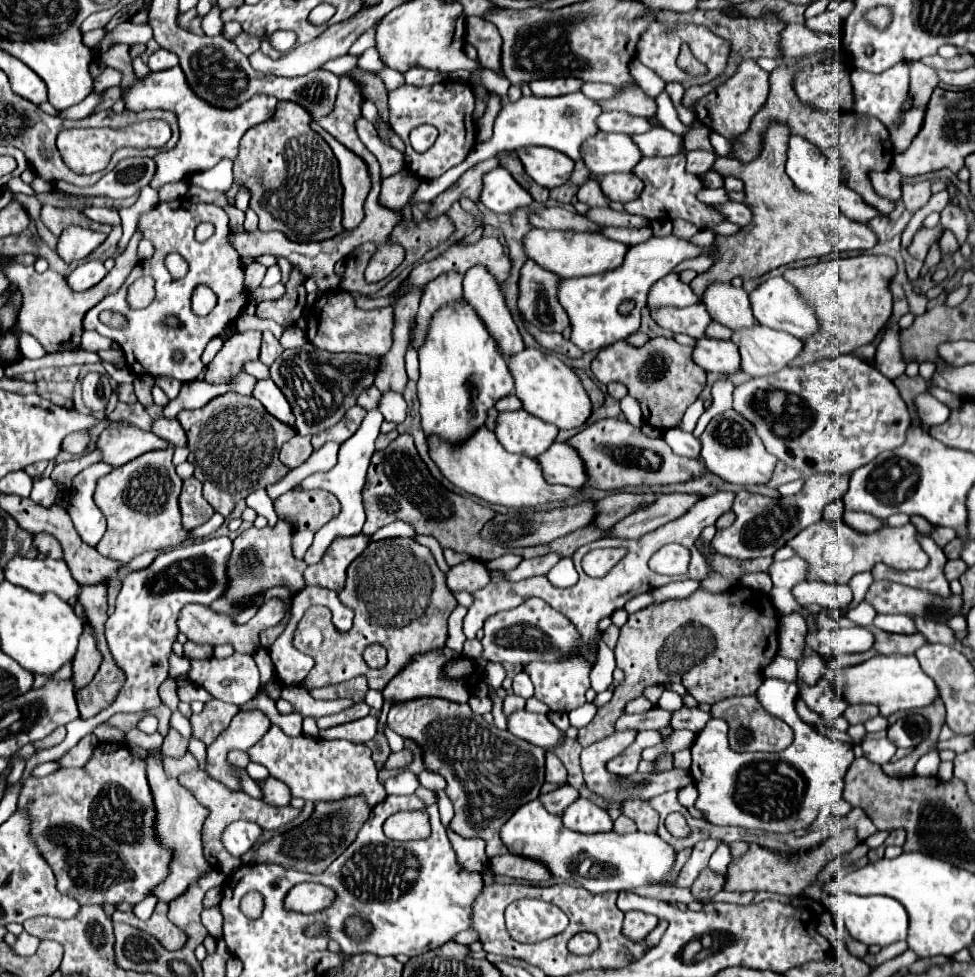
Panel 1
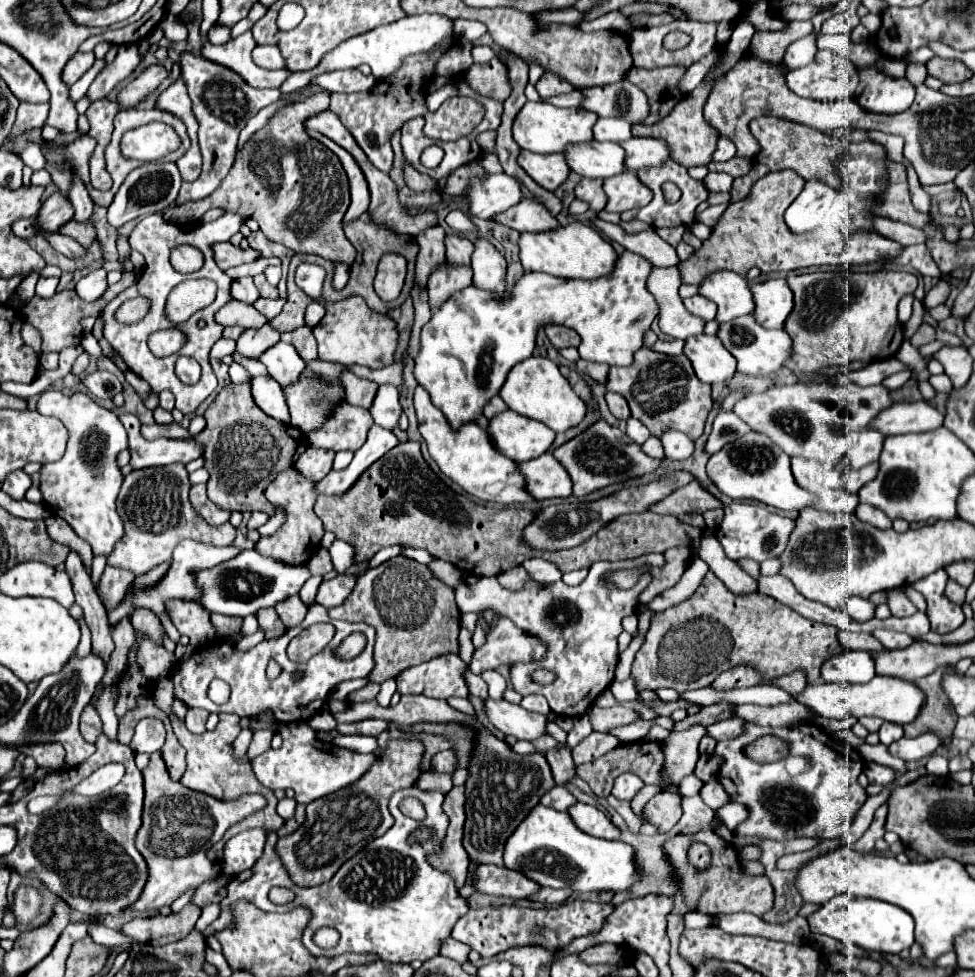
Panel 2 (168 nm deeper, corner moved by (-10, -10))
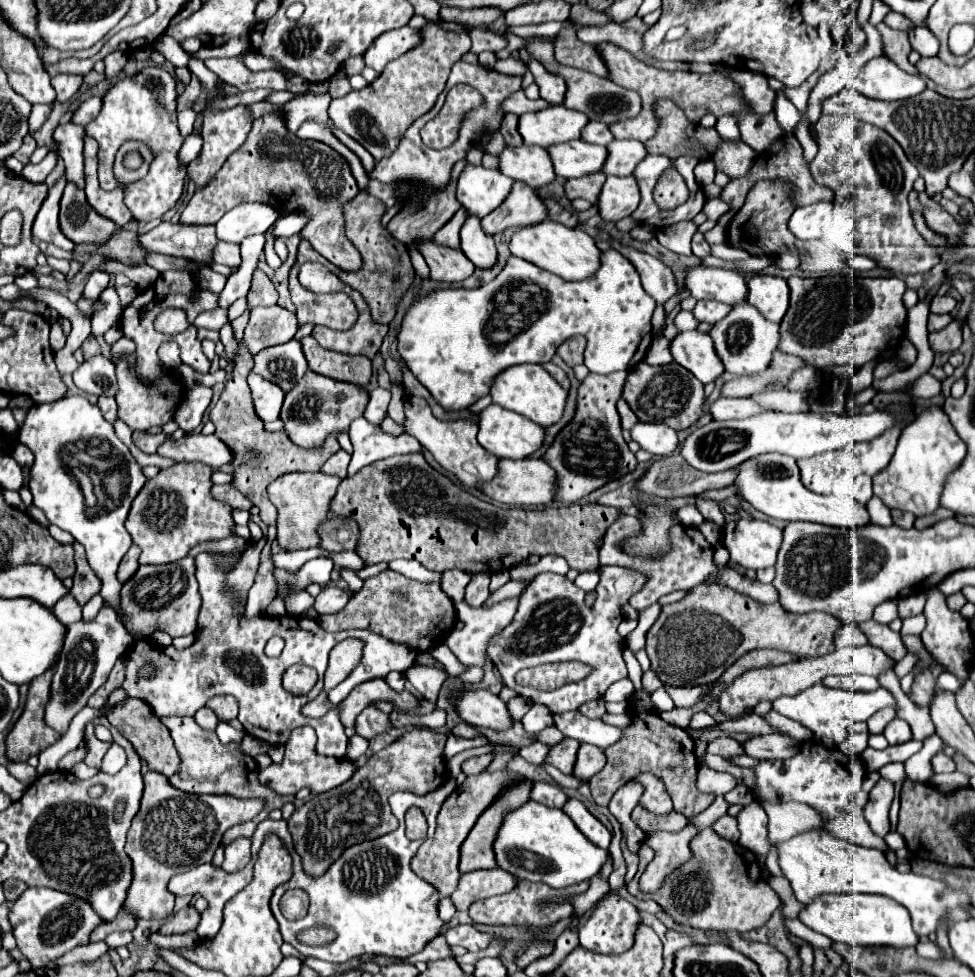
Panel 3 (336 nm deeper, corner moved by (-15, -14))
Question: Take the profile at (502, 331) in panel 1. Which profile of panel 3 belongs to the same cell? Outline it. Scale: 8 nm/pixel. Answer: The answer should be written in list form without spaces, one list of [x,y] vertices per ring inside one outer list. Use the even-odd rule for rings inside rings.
[[[468,216],[460,230],[460,242],[462,242],[462,252],[466,254],[468,260],[472,260],[478,268],[492,268],[496,264],[496,246],[494,238],[488,236],[482,226],[480,218]]]

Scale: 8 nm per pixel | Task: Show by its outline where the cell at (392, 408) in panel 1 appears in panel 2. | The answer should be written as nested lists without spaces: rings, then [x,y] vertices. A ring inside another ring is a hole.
[[[389,384],[379,386],[375,402],[373,402],[369,412],[375,420],[375,424],[393,430],[403,414],[403,408],[399,402],[399,390],[395,386],[389,386]]]

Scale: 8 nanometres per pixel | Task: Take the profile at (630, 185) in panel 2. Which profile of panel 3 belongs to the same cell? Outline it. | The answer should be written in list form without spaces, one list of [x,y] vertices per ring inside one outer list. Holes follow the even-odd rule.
[[[608,176],[596,200],[598,214],[608,222],[630,216],[636,210],[636,204],[640,204],[640,190],[632,176]]]

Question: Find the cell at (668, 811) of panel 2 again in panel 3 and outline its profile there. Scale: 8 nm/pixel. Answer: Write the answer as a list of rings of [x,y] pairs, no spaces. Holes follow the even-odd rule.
[[[648,772],[638,776],[638,782],[644,786],[644,794],[640,796],[640,806],[644,806],[652,814],[668,814],[672,812],[672,800],[664,788],[664,782]]]

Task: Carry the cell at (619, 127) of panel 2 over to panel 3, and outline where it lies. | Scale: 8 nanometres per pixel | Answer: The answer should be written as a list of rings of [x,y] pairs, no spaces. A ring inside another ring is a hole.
[[[590,120],[586,126],[584,126],[584,132],[582,132],[582,140],[588,142],[588,144],[598,144],[598,146],[606,146],[610,144],[610,140],[614,140],[610,128],[604,124],[604,122],[598,122],[598,120]]]

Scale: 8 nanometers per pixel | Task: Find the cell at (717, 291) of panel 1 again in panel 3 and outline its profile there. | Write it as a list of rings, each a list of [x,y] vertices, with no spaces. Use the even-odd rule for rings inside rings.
[[[694,264],[684,268],[684,286],[696,300],[718,300],[724,304],[738,304],[746,298],[746,282],[734,270]]]

